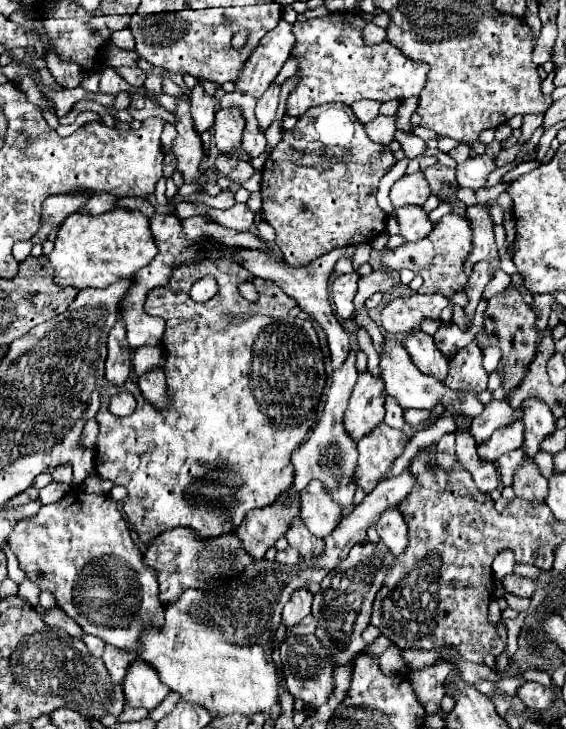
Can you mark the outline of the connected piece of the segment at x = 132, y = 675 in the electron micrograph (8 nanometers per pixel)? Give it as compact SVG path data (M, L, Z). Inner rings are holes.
M142 659L128 665L122 687L128 705L146 707L148 711L152 711L170 693L170 689L160 681L158 671Z

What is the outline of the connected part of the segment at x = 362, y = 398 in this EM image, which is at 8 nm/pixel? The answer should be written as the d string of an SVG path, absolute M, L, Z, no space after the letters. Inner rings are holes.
M368 371L358 375L350 395L348 409L344 411L344 429L352 439L360 441L376 425L384 421L384 383L374 379Z

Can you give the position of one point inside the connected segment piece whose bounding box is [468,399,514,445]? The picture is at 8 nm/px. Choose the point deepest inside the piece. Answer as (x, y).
(498, 413)

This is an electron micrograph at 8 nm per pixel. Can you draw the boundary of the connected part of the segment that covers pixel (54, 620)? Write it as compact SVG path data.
M50 609L46 615L44 615L44 621L48 623L48 625L52 625L52 627L60 627L60 629L66 629L68 631L68 635L72 635L72 637L76 637L76 639L82 639L84 637L84 633L80 631L80 625L76 625L72 619L68 619L66 615L64 615L64 611L62 609Z

